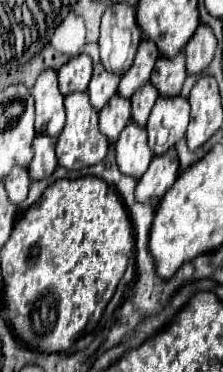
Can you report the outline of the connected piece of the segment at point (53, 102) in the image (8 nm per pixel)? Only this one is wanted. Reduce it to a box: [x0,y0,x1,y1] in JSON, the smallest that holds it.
[30,69,66,137]

